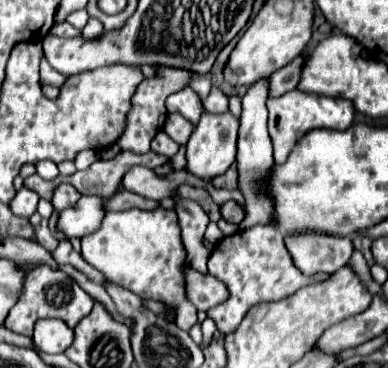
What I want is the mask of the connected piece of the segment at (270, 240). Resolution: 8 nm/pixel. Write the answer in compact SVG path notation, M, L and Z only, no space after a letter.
M256 225L252 229L236 231L230 237L224 237L220 243L214 245L212 255L208 259L208 271L224 281L230 289L228 301L222 305L216 305L214 309L208 309L208 317L214 319L220 333L228 335L240 321L244 319L244 313L252 309L252 305L264 303L264 301L280 301L282 297L288 297L296 293L296 289L312 283L326 281L328 273L320 273L320 277L304 277L300 269L296 269L288 249L284 247L284 233L276 225Z

